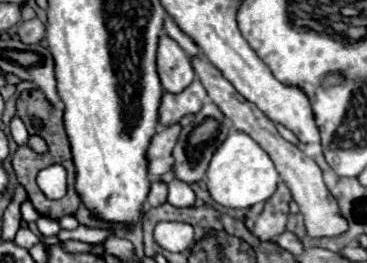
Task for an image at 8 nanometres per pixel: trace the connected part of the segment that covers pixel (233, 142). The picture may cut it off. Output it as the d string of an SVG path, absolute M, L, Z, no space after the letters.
M232 131L220 145L220 149L216 149L208 165L206 177L208 177L206 187L212 199L222 207L232 207L232 209L252 207L260 201L270 199L278 183L278 171L268 153L252 137L240 131Z

